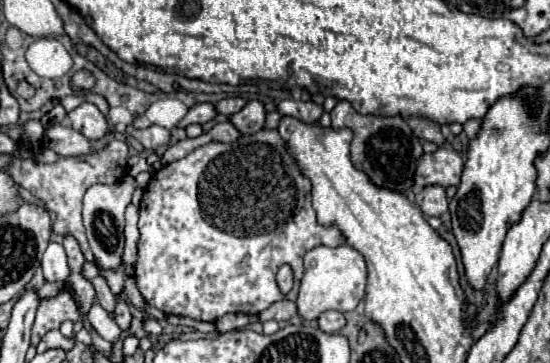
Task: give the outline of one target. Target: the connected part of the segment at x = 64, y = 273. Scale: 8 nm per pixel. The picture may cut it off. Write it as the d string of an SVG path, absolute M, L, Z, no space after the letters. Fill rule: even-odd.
M51 242L43 254L41 268L43 268L47 282L55 282L55 280L65 282L65 278L69 276L65 248L61 248L61 244L57 244L57 242Z

